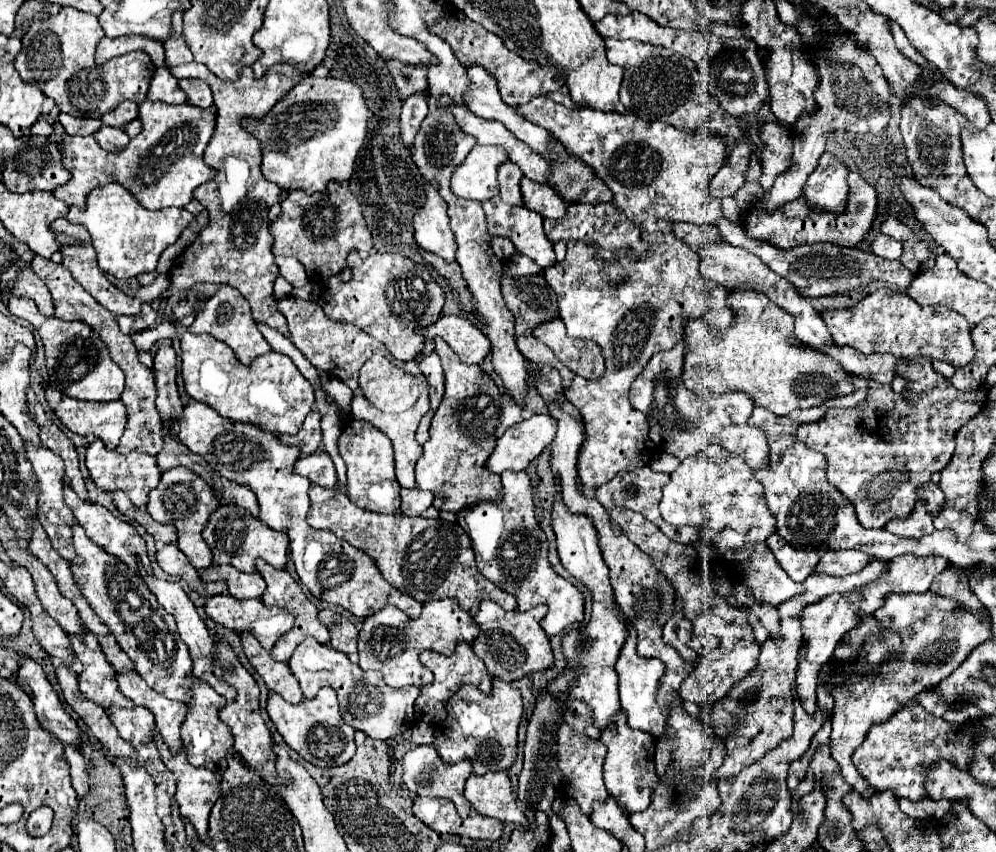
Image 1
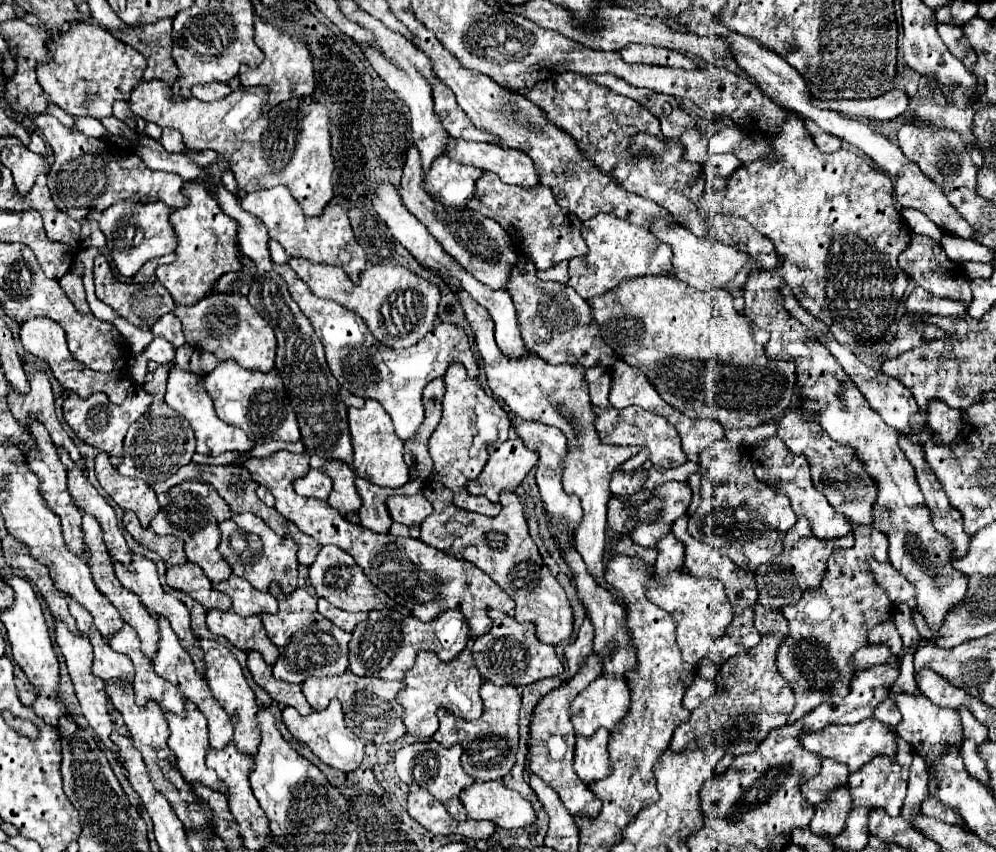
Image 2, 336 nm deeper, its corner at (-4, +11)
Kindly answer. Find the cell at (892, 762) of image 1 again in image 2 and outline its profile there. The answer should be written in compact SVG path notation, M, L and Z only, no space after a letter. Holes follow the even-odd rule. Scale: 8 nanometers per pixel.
M867 718L855 726L827 726L819 732L803 732L801 744L823 758L831 758L835 762L845 764L851 772L857 772L863 764L873 760L875 756L887 756L891 760L897 758L897 734L891 726L879 724L875 718Z

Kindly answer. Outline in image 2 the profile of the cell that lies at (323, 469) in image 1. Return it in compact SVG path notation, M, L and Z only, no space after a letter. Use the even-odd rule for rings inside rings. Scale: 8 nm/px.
M311 468L305 476L295 480L293 488L299 496L311 496L311 498L327 500L333 484L331 484L331 478L321 468Z

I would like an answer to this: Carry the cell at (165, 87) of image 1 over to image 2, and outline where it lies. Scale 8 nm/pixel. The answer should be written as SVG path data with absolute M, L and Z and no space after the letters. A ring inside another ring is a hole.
M141 80L133 92L131 92L131 112L141 116L147 122L155 122L161 128L175 128L183 134L183 142L191 150L203 150L211 148L223 158L231 162L231 172L235 174L239 188L245 192L257 192L263 188L273 188L277 184L283 184L291 190L293 198L301 204L303 212L307 216L319 216L327 202L333 198L333 170L335 160L331 156L331 116L329 108L321 102L313 102L311 98L291 98L287 102L277 104L269 112L263 112L267 104L267 88L253 86L253 88L237 88L229 96L215 100L215 102L203 102L195 96L189 98L175 98L173 88L169 84L163 84L161 80Z

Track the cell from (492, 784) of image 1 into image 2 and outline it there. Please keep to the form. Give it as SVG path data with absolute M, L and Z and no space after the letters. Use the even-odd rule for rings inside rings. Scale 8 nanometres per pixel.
M501 780L471 784L461 792L461 802L469 818L489 820L501 828L521 828L537 820L531 802Z

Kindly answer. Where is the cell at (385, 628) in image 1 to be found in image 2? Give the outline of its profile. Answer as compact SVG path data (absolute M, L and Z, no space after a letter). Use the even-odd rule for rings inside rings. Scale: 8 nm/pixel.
M373 610L369 618L355 626L349 642L349 670L357 676L375 676L383 680L403 680L407 668L415 664L415 656L421 650L435 652L443 662L449 662L465 650L469 642L467 618L459 610L441 612L431 622L415 620L415 616L403 616L395 610Z

